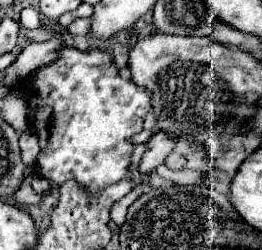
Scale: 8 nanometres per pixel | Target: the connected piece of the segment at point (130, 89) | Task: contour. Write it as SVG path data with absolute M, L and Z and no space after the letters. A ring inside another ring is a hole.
M68 46L60 48L58 58L32 70L32 82L24 90L20 90L20 98L24 98L26 102L26 118L34 128L40 144L36 174L54 184L76 180L90 198L100 194L100 190L104 190L106 186L124 180L128 176L130 156L134 150L130 138L142 130L144 118L152 112L150 96L152 94L120 76L108 52L100 48L90 48L84 52Z

